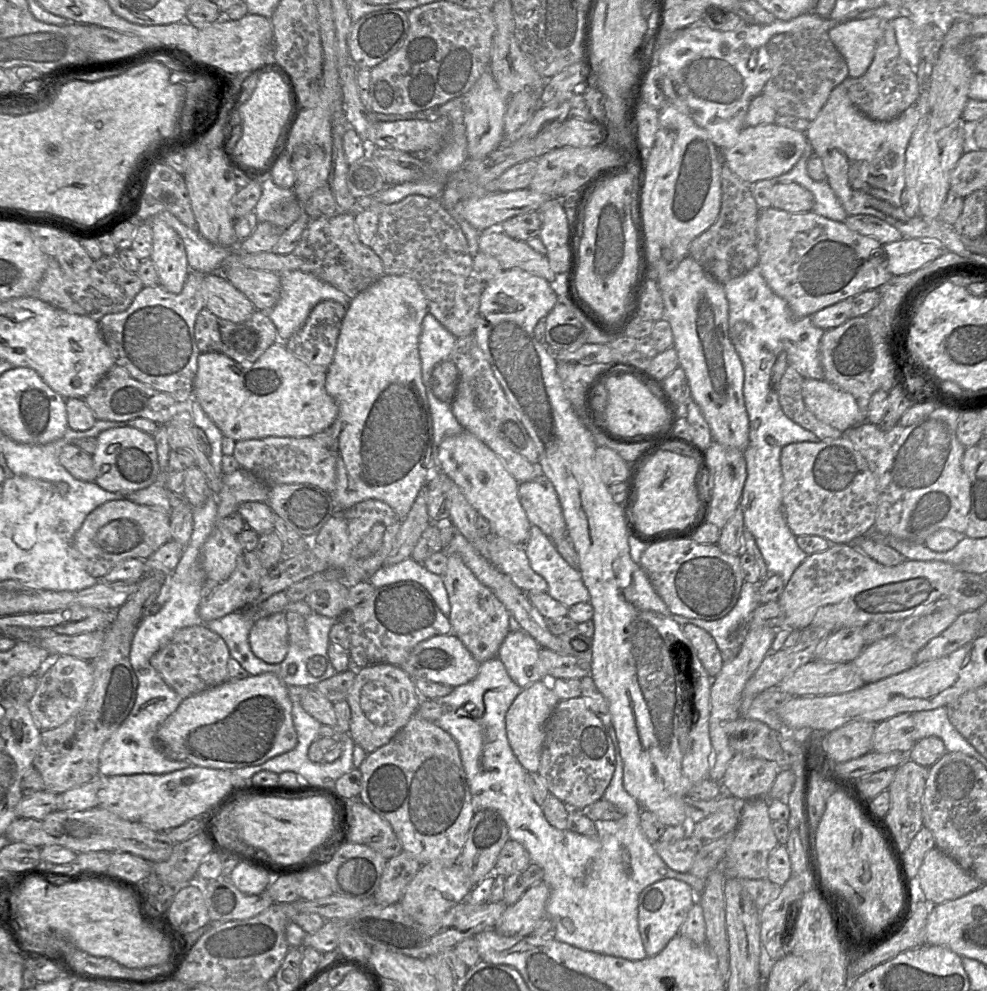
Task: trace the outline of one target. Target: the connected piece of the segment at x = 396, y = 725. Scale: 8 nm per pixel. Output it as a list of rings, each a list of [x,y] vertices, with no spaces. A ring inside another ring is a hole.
[[[382,663],[358,671],[346,700],[351,710],[348,734],[369,754],[387,744],[407,724],[423,698],[413,679],[400,666]]]

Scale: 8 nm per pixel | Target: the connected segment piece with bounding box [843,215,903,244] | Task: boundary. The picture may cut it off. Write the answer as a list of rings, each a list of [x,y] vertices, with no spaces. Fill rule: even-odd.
[[[850,215],[843,222],[849,229],[872,237],[881,244],[903,239],[902,234],[894,226],[872,215]]]

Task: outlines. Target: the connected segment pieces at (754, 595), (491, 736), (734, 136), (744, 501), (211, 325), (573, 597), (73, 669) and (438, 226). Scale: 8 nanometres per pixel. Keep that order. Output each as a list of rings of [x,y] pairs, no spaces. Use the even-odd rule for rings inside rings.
[[[744,582],[737,603],[722,618],[713,621],[671,615],[680,627],[693,624],[708,632],[715,640],[723,662],[733,660],[739,653],[749,628],[752,612],[758,606],[758,584]]]
[[[494,657],[481,663],[479,672],[473,680],[454,687],[446,696],[432,699],[439,705],[448,706],[448,712],[435,723],[449,733],[457,743],[474,813],[485,809],[499,813],[508,827],[509,839],[522,844],[529,853],[531,863],[542,867],[542,881],[549,888],[545,916],[550,917],[556,925],[554,937],[556,940],[583,950],[629,960],[642,960],[647,957],[638,926],[638,902],[642,890],[657,881],[673,878],[689,884],[695,894],[700,894],[705,886],[705,878],[699,878],[689,872],[680,873],[672,870],[658,855],[654,843],[644,835],[639,823],[643,808],[623,786],[623,761],[617,741],[614,745],[615,770],[603,799],[623,810],[624,815],[618,820],[594,821],[596,834],[590,837],[570,830],[558,830],[549,824],[541,807],[532,796],[526,780],[526,770],[513,753],[507,738],[506,713],[521,690],[522,688],[510,678],[501,660]]]
[[[813,11],[787,21],[775,19],[770,24],[742,22],[732,31],[713,30],[698,23],[679,31],[665,43],[657,64],[666,67],[677,95],[687,104],[695,123],[708,133],[724,163],[724,150],[736,144],[740,132],[746,126],[745,117],[752,99],[762,93],[771,75],[771,58],[767,49],[769,40],[780,33],[803,29],[828,32],[838,23]]]
[[[758,264],[745,274],[727,281],[723,288],[729,310],[729,337],[744,371],[743,397],[749,419],[749,442],[743,452],[747,475],[740,500],[744,527],[753,535],[769,574],[780,575],[786,586],[808,555],[797,545],[797,536],[786,523],[780,455],[782,448],[788,444],[820,440],[784,414],[778,393],[771,387],[771,371],[777,356],[785,351],[788,365],[804,379],[823,380],[819,344],[825,330],[816,327],[810,316],[796,317],[787,302],[767,285]]]
[[[204,308],[197,315],[194,333],[200,353],[219,352],[241,365],[253,365],[272,344],[277,342],[275,325],[261,310],[255,310],[252,316],[242,323],[233,323],[217,317]]]
[[[532,525],[525,552],[534,572],[548,584],[547,593],[566,607],[590,602],[590,594],[579,570],[571,567],[555,548],[553,541],[538,526]]]
[[[60,655],[51,668],[39,679],[28,702],[29,710],[41,731],[64,724],[85,702],[93,685],[93,669],[89,661],[70,655]]]
[[[410,195],[394,204],[374,201],[367,209],[374,210],[379,217],[378,229],[371,248],[381,259],[384,273],[416,280],[425,294],[429,312],[456,338],[474,334],[483,287],[473,271],[473,257],[469,252],[465,235],[441,201]]]

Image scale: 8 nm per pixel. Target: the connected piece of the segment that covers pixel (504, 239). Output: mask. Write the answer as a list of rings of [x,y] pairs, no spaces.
[[[499,228],[480,232],[479,251],[496,258],[502,269],[518,268],[549,283],[555,280],[557,274],[551,269],[547,256],[533,250],[525,241],[516,240]]]

